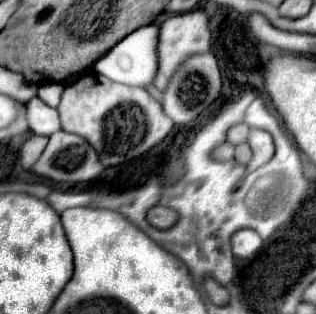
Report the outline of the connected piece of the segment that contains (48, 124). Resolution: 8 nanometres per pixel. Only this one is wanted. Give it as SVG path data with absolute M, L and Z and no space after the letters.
M34 97L26 103L26 119L30 125L30 131L36 135L52 135L52 131L60 131L60 119L56 115L56 109L48 107L42 99Z

